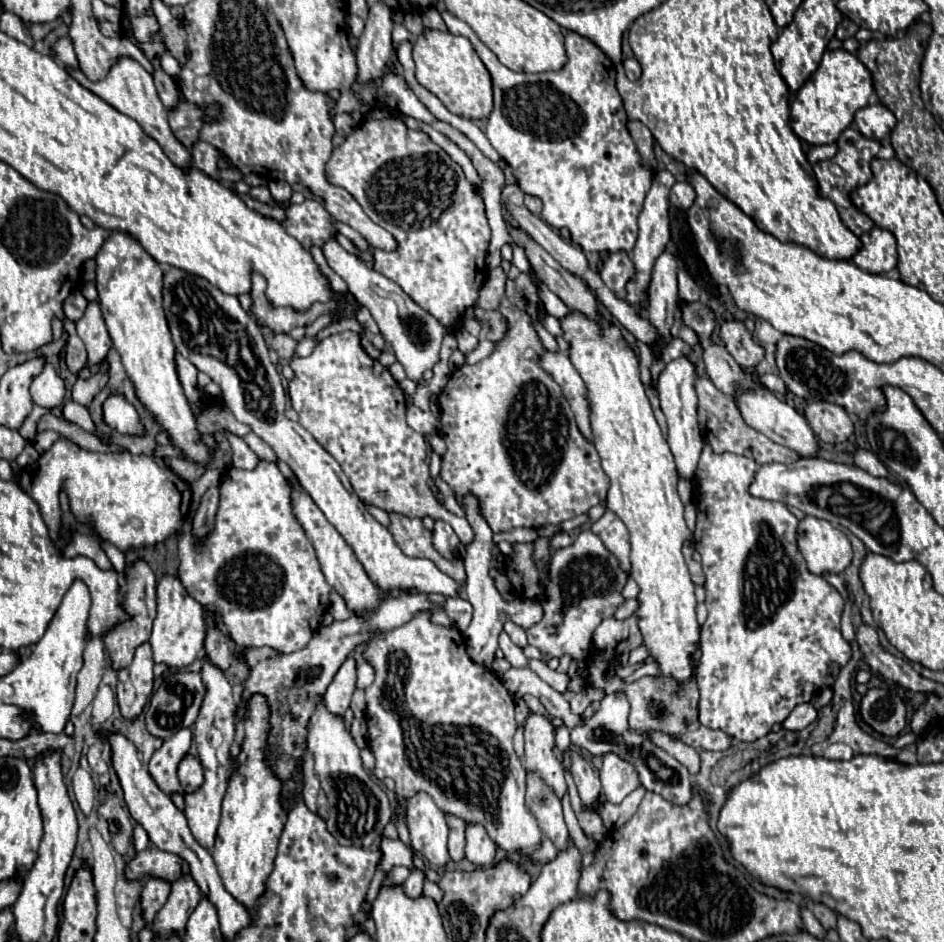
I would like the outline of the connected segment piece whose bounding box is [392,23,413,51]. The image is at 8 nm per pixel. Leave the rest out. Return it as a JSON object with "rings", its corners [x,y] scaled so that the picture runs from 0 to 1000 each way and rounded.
{"rings":[[[417,24],[416,33],[415,33],[415,47],[416,51],[419,54],[422,52],[422,48],[426,46],[426,44],[436,44],[436,36],[428,29],[426,25]]]}

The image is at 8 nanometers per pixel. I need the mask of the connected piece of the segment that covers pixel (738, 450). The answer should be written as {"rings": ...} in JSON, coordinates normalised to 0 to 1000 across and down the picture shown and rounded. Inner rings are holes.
{"rings":[[[742,400],[737,404],[737,417],[739,417],[739,447],[742,447],[742,458],[744,464],[750,472],[754,472],[754,477],[758,481],[780,481],[780,483],[788,483],[788,485],[797,485],[801,487],[801,492],[839,492],[845,487],[845,481],[831,475],[831,472],[822,472],[818,466],[809,464],[805,458],[792,453],[778,428],[775,421],[763,417],[763,413],[758,413],[754,409],[754,404],[750,400]]]}

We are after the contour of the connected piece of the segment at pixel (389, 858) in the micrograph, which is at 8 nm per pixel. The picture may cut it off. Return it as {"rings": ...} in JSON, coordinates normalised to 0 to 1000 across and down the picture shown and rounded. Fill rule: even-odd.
{"rings":[[[405,886],[405,895],[403,895],[403,901],[405,901],[405,916],[396,929],[396,937],[417,919],[429,919],[434,925],[440,923],[436,915],[436,903],[424,893],[424,891],[411,891],[409,886]]]}

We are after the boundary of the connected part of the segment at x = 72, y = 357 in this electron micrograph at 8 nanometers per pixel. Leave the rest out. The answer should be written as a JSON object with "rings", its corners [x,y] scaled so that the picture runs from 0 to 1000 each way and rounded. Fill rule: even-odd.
{"rings":[[[66,339],[68,341],[68,349],[72,354],[72,364],[70,364],[70,387],[74,390],[74,394],[81,398],[89,385],[91,385],[91,370],[85,362],[85,358],[81,356],[81,347],[74,339]]]}

